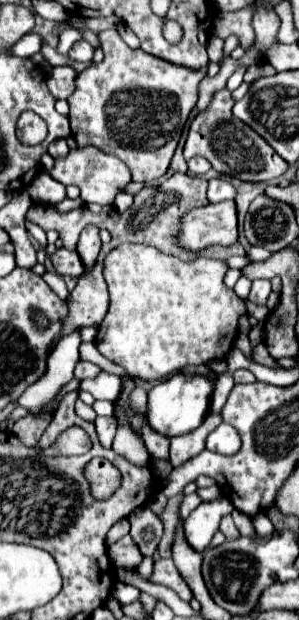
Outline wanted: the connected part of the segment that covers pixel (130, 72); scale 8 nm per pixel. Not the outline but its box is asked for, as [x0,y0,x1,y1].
[68,29,208,181]

